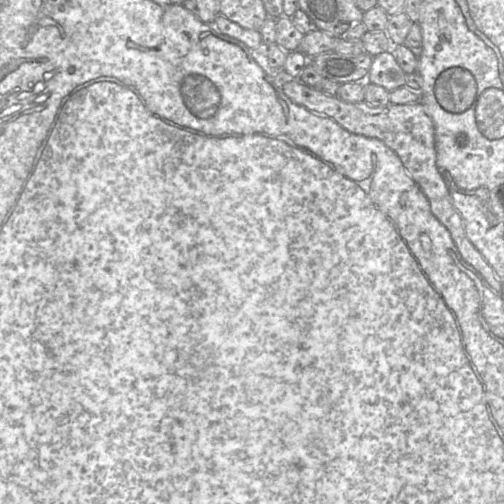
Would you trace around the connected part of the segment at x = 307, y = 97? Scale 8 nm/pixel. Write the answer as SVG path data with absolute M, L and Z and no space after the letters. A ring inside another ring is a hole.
M282 78L283 93L294 103L310 111L325 115L345 130L382 141L401 160L406 172L428 199L433 215L446 227L455 243L461 258L474 269L494 291L501 295L502 284L495 271L468 238L463 219L454 207L447 185L440 174L436 162L435 129L423 105L388 104L382 107L371 106L365 101L348 103L334 95L328 95L310 87L299 78Z

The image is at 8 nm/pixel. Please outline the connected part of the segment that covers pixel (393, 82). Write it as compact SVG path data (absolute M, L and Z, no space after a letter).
M390 51L380 53L372 58L372 64L364 82L382 86L387 91L403 87L406 73L397 63Z

